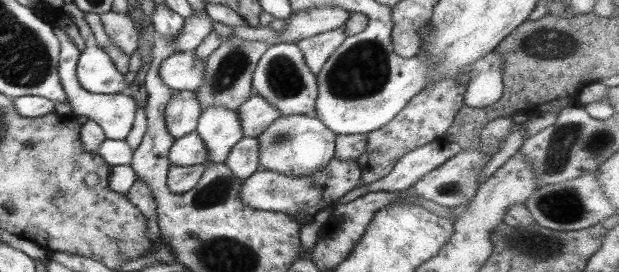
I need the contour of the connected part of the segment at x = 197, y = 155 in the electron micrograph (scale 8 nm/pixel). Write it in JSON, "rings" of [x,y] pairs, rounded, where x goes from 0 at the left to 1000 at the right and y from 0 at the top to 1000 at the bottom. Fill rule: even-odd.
{"rings":[[[312,478],[279,515],[271,563],[271,599],[281,610],[325,607],[336,585],[336,555],[326,511]]]}

